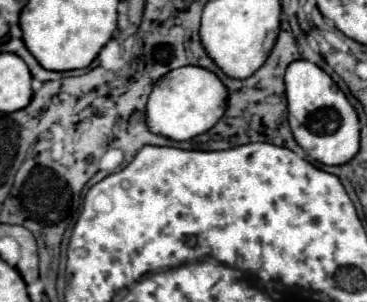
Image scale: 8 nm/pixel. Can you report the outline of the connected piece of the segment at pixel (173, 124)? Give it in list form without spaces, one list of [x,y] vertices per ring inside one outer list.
[[[183,66],[165,74],[155,86],[145,106],[145,124],[157,136],[165,136],[175,142],[191,140],[209,128],[213,128],[225,112],[227,88],[221,80],[199,66]]]

